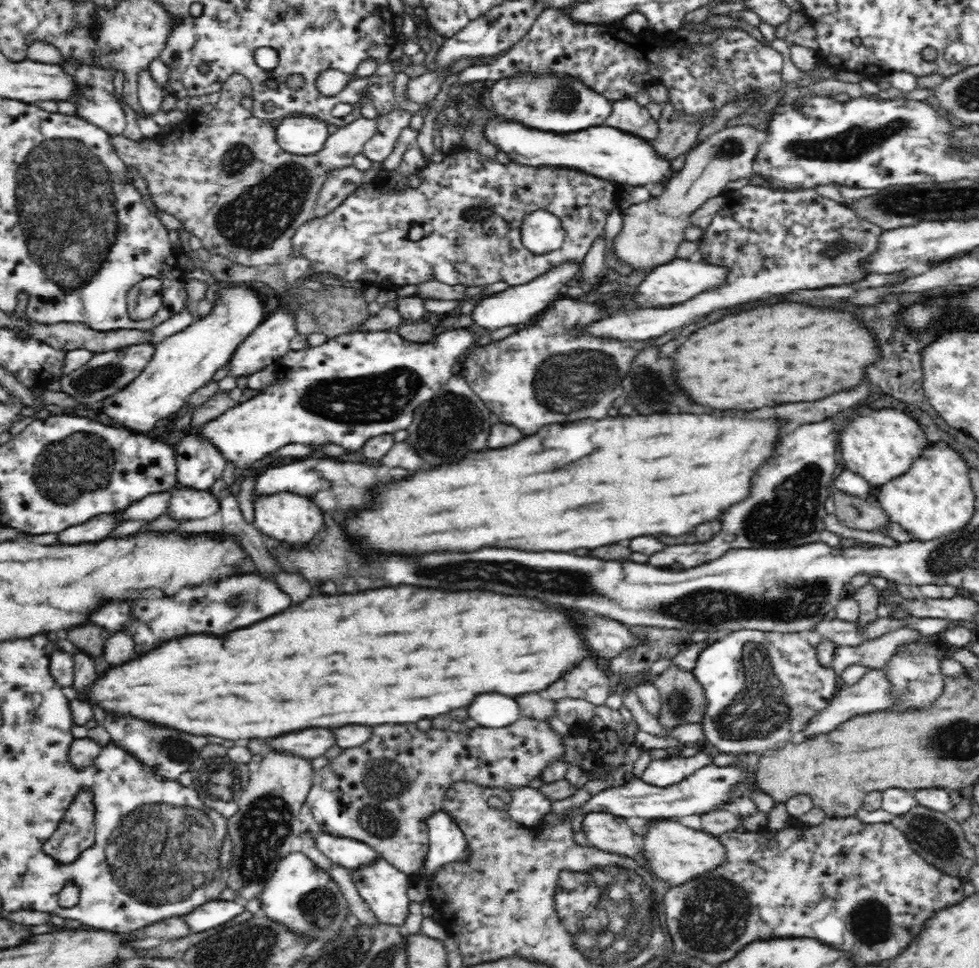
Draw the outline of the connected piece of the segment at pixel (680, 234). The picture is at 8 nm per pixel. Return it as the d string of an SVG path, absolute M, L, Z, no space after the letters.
M732 126L716 132L686 154L684 166L667 180L660 196L650 196L644 202L621 210L622 228L612 240L618 264L622 262L632 272L642 272L676 259L678 246L686 240L686 228L691 226L694 212L709 198L724 194L728 182L748 178L752 174L758 134L752 126Z

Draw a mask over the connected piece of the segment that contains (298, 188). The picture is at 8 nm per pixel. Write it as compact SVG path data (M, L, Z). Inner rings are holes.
M214 106L213 110L207 113L196 113L194 116L188 117L178 126L176 126L170 133L163 134L157 137L143 137L140 140L130 140L123 135L112 136L112 145L116 149L116 153L123 160L123 163L130 170L135 170L137 175L144 180L146 183L146 191L148 191L148 198L150 198L150 203L155 206L155 210L159 210L164 214L171 214L182 221L182 225L185 227L187 232L197 236L202 240L204 247L212 255L219 254L224 257L228 257L231 261L238 264L248 265L248 266L260 266L269 265L276 267L282 260L290 256L290 239L291 236L296 232L297 228L300 228L304 222L310 218L314 218L313 210L316 200L318 200L318 195L321 192L323 184L328 180L330 172L338 170L338 168L344 168L348 165L352 165L352 158L356 154L360 154L363 151L363 146L372 139L378 133L378 124L380 119L380 114L376 118L364 118L360 115L356 120L350 121L350 124L338 128L336 132L332 132L328 138L324 141L323 147L318 149L318 152L308 155L293 155L282 150L279 144L276 144L274 140L274 126L270 126L266 120L258 120L255 118L250 110L240 106L232 106L226 108L216 108Z

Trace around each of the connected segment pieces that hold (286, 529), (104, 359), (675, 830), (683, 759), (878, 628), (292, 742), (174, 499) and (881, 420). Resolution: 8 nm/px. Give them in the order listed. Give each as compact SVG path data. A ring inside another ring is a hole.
M270 496L270 500L262 500L262 504L254 504L254 516L256 516L254 526L260 532L290 546L308 544L326 530L322 510L314 502L302 496Z
M148 342L121 348L120 350L95 353L94 358L84 366L64 373L59 379L59 390L67 394L81 406L94 408L105 396L128 384L139 372L144 370L146 363L154 354L155 347Z
M652 820L650 832L640 840L642 845L642 861L649 867L655 876L660 878L672 887L684 884L701 874L716 870L726 862L726 847L716 835L694 830L683 826L678 822L666 820Z
M707 747L701 749L694 756L670 756L670 758L657 758L650 761L644 768L640 780L646 784L667 787L684 780L690 773L712 762L715 755Z
M876 617L862 623L848 622L847 620L822 620L816 624L816 632L823 640L831 641L838 646L858 646L862 642L880 638L888 632L906 629L906 621L902 618Z
M306 728L306 730L274 736L272 740L268 740L268 746L274 752L294 754L310 761L322 756L334 744L334 736L326 728Z
M176 486L172 492L169 491L167 505L163 512L172 520L206 520L220 512L220 498L209 489L202 492L193 488L178 488Z
M896 410L872 412L868 416L858 418L850 428L846 428L840 444L846 468L864 476L873 486L882 486L906 474L912 468L912 464L922 456L922 452L930 446L920 424Z

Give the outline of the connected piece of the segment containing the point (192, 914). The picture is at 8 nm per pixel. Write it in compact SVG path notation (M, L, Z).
M214 899L194 905L188 914L183 914L182 920L190 928L190 932L208 931L209 928L221 926L226 920L233 919L239 912L245 910L244 905L237 901Z

